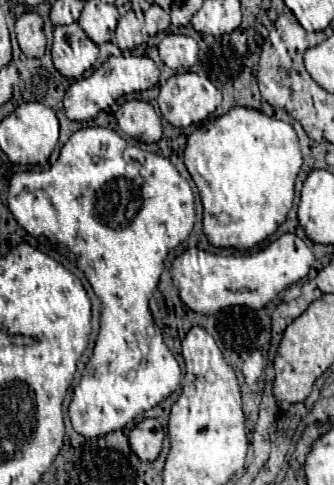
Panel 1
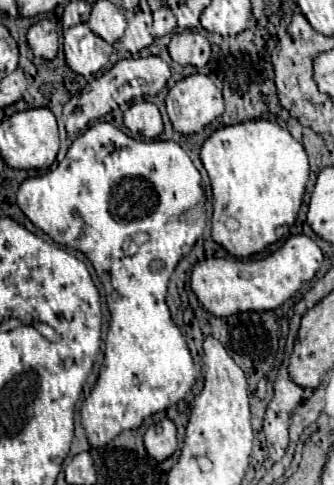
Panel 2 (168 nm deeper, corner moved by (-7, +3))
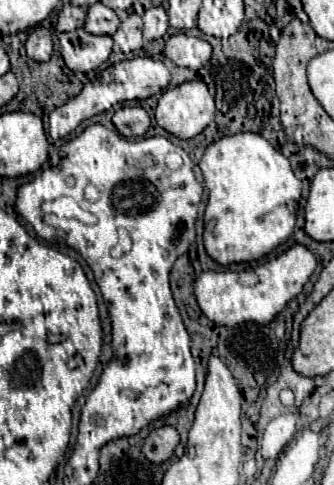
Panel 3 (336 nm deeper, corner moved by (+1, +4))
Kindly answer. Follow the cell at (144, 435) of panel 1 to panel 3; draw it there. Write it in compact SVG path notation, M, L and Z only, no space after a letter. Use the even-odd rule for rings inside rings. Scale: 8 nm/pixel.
M160 426L160 428L154 428L144 438L142 452L150 462L164 462L174 454L178 442L180 442L180 436L174 426Z

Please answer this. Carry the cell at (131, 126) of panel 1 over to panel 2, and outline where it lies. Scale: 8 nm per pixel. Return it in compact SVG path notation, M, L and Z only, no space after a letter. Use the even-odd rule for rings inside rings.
M138 101L124 113L124 125L134 135L142 135L144 139L154 139L162 133L162 117L154 103Z

